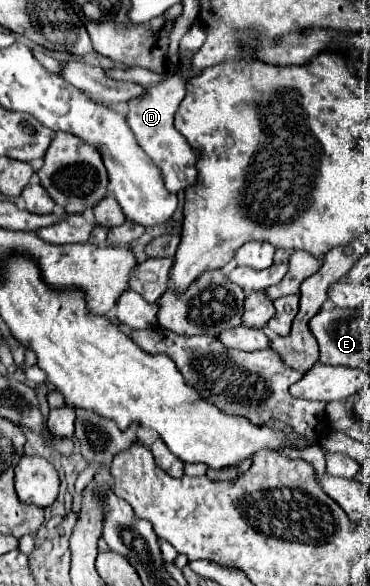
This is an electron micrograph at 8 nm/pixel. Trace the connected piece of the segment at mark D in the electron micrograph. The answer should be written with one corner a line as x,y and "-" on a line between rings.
170,75
166,81
154,83
146,87
146,97
128,101
128,125
132,133
136,135
138,145
144,149
144,153
154,161
154,165
162,171
164,183
170,191
178,193
184,191
186,187
194,185
196,181
196,153
190,149
186,139
174,129
174,113
184,99
184,87
186,83
178,75

